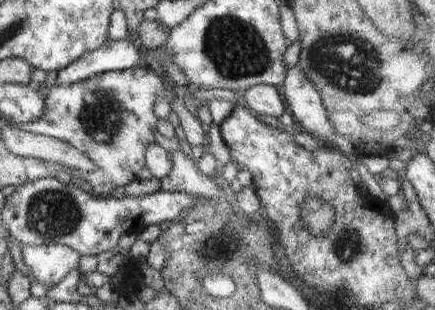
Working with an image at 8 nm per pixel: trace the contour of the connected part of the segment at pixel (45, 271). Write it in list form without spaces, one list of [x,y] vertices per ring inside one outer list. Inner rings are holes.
[[[25,244],[22,254],[30,274],[41,284],[57,285],[71,270],[80,270],[79,252],[64,244]]]

